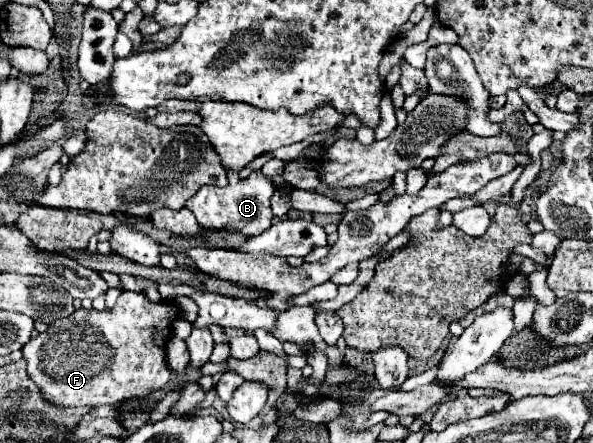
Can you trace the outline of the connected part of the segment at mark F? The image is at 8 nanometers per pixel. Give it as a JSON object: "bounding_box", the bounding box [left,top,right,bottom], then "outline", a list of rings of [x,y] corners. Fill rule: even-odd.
{"bounding_box":[21,291,181,407],"outline":[[[125,291],[111,311],[77,309],[67,319],[57,319],[47,331],[33,337],[21,351],[27,361],[27,373],[41,391],[41,397],[55,407],[99,407],[121,403],[131,397],[147,397],[167,385],[171,369],[165,361],[165,337],[173,333],[173,323],[181,319],[173,303],[151,303],[143,293]]]}

